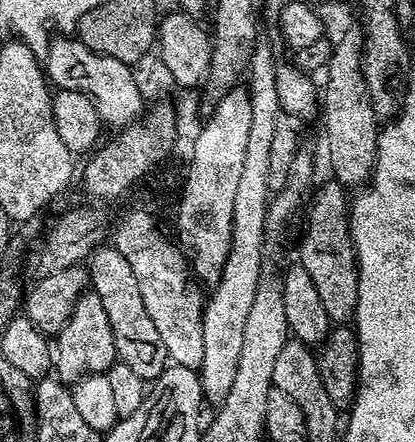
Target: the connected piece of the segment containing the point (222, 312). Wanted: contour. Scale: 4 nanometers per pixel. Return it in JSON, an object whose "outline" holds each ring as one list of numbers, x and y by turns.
{"outline":[[264,32,257,33,248,69,250,84,246,88,251,96,250,133,241,179,238,180,237,195,234,198,230,254,227,256,226,264,223,265,222,276,211,291,213,294,207,299,204,310,203,362,198,368,198,373,207,405,219,406,229,395,234,376,237,375,247,317,250,316,250,307,254,304,254,293,257,292,260,279,261,260,264,257,265,212,270,201,271,141,274,140,275,125,282,113,278,100,277,65,278,59,274,56,269,36]]}

